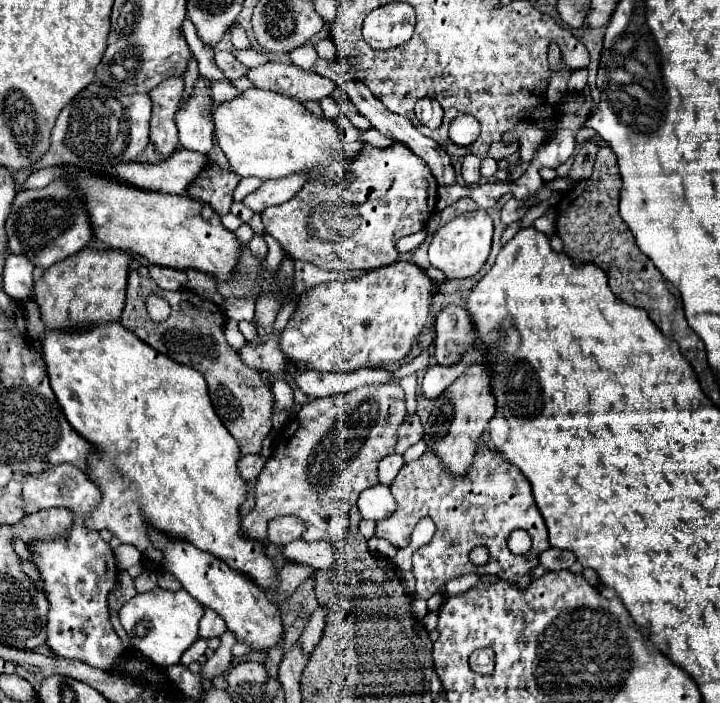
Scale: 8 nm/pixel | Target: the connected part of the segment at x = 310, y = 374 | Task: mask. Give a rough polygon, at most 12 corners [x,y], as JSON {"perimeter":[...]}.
{"perimeter":[[387,369],[353,373],[305,371],[295,383],[305,395],[329,397],[361,385],[389,383]]}

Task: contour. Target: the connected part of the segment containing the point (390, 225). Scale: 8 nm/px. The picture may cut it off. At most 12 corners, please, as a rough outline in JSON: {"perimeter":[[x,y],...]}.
{"perimeter":[[403,143],[267,207],[265,233],[327,271],[397,261],[437,205]]}

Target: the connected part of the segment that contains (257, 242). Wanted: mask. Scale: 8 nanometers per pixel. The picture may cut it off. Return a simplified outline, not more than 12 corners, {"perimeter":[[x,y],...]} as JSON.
{"perimeter":[[253,235],[249,249],[257,257],[267,255],[265,235]]}

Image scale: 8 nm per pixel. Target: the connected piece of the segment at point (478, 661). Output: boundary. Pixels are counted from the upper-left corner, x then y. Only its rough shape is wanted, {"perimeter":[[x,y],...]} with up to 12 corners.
{"perimeter":[[479,649],[469,663],[475,673],[489,675],[495,667],[491,649]]}

